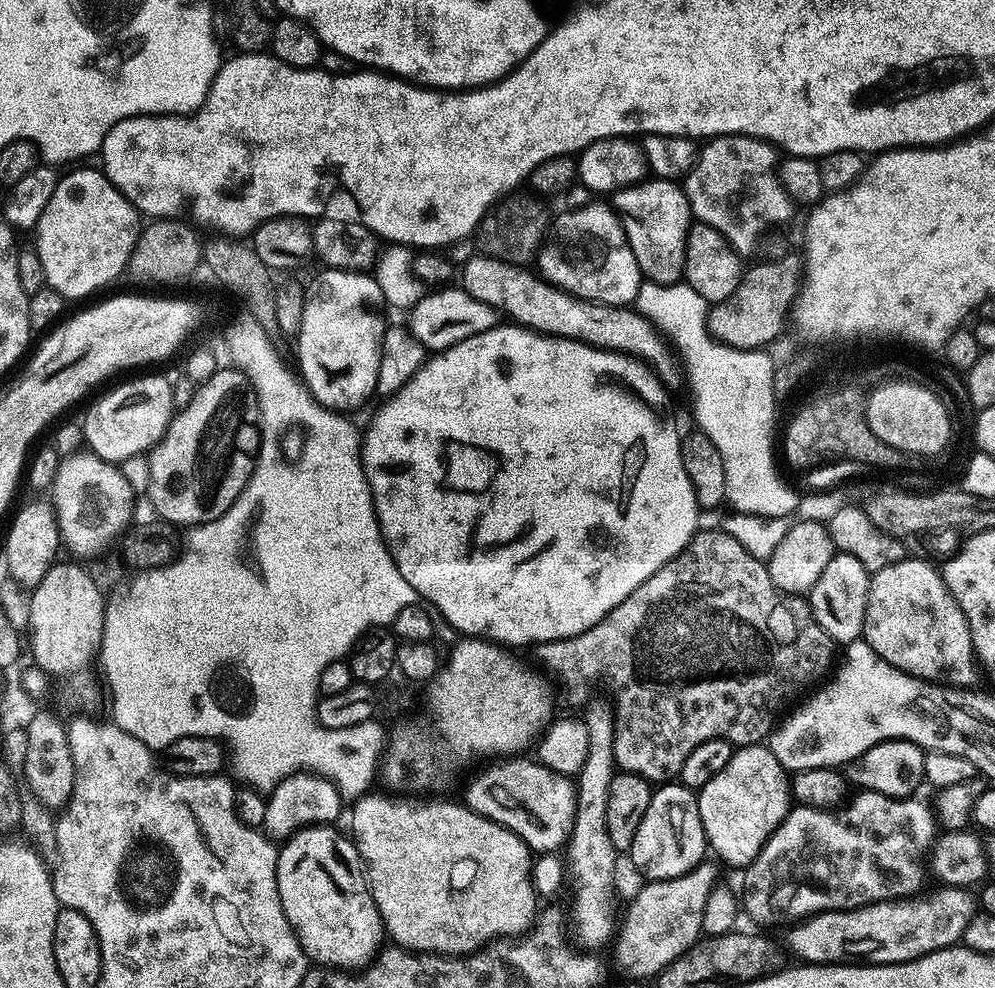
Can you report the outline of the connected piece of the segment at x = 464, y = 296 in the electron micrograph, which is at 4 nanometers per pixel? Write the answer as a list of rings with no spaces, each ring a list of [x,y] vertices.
[[[444,286],[439,290],[429,291],[407,313],[408,331],[432,354],[442,352],[458,342],[466,342],[466,338],[474,338],[474,334],[482,334],[497,327],[498,324],[498,314],[495,309],[486,306],[486,302],[478,302],[478,298],[464,291],[463,287],[452,287]]]

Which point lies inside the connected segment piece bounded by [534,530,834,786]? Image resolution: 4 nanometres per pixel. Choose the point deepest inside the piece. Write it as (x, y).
(707, 648)

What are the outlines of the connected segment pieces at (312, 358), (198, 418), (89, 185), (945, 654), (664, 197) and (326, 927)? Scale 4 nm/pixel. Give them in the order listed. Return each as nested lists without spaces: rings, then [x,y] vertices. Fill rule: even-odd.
[[[337,268],[321,273],[312,285],[307,285],[301,330],[294,340],[296,356],[300,359],[298,375],[323,408],[352,414],[355,408],[373,399],[376,391],[386,303],[372,274],[343,272]]]
[[[235,366],[217,367],[205,384],[196,388],[190,406],[179,409],[168,423],[164,437],[147,457],[150,466],[150,484],[146,493],[152,499],[155,514],[164,523],[177,526],[195,526],[214,522],[242,494],[252,471],[256,469],[256,454],[260,450],[260,407],[252,384]]]
[[[84,166],[73,167],[68,170],[73,172],[68,172],[65,176],[63,173],[57,179],[54,194],[50,194],[50,202],[46,202],[46,210],[42,210],[34,229],[34,249],[38,258],[42,260],[45,285],[58,290],[58,294],[62,294],[68,302],[80,300],[83,296],[106,287],[111,280],[118,279],[120,275],[124,276],[142,229],[141,213],[137,212],[136,207],[109,182],[103,171],[96,169],[95,172],[92,168],[80,167]]]
[[[905,558],[871,573],[871,578],[862,637],[864,641],[883,660],[890,662],[890,666],[902,670],[908,676],[916,676],[919,680],[941,686],[951,686],[953,689],[970,687],[976,680],[976,668],[978,670],[970,626],[966,622],[962,606],[946,586],[941,569],[931,560]]]
[[[645,178],[639,184],[629,184],[628,187],[611,193],[610,207],[620,217],[620,225],[624,227],[630,250],[634,250],[641,277],[654,284],[677,283],[684,275],[684,246],[689,227],[694,220],[683,187],[674,180]]]
[[[327,824],[301,828],[279,845],[278,898],[282,898],[282,910],[309,961],[329,968],[359,970],[372,963],[386,933],[368,889],[364,860],[351,839],[336,830]]]

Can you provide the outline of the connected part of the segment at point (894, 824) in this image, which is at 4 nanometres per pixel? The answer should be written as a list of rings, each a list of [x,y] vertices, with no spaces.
[[[860,790],[852,801],[849,799],[835,810],[827,808],[806,808],[796,806],[789,811],[783,822],[774,830],[768,840],[771,844],[860,844],[858,856],[852,856],[852,862],[846,862],[844,868],[852,874],[842,874],[842,896],[849,908],[865,908],[868,904],[882,904],[888,900],[906,900],[917,895],[924,884],[924,859],[929,859],[931,850],[938,838],[938,820],[931,805],[917,798],[897,798],[883,796],[877,792]]]

